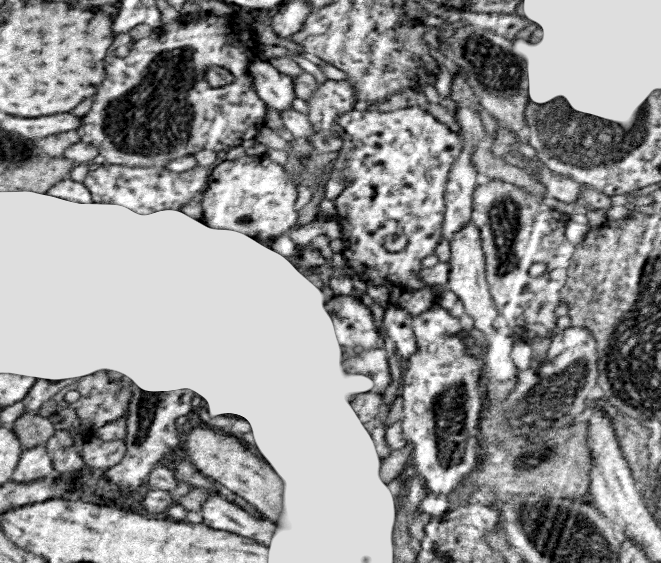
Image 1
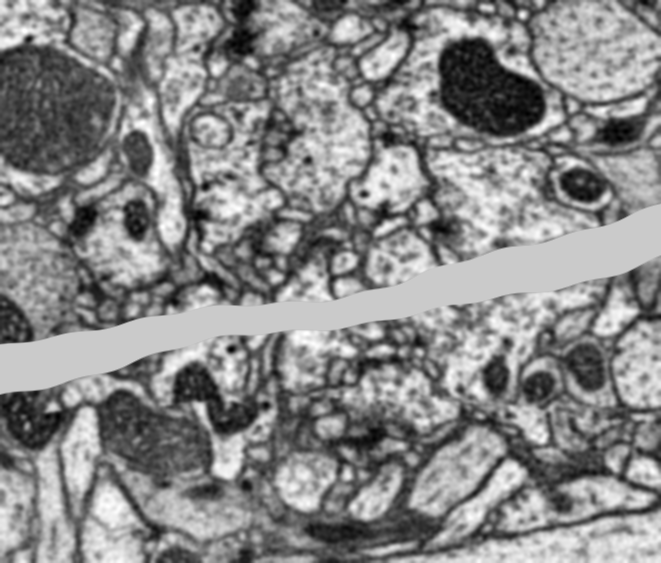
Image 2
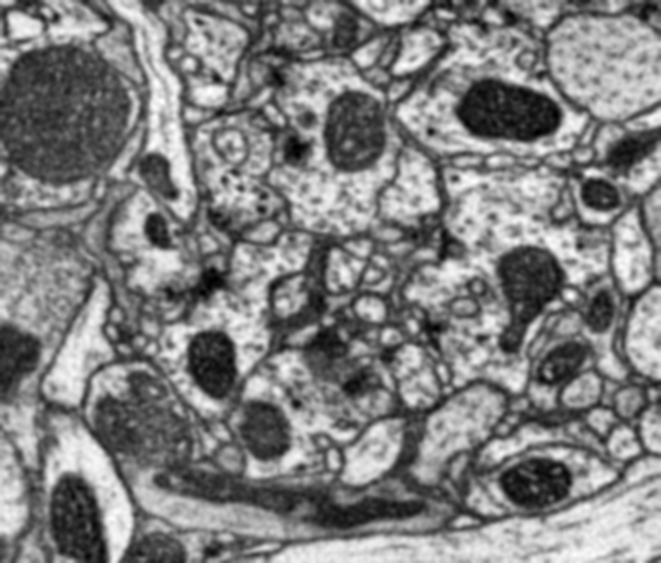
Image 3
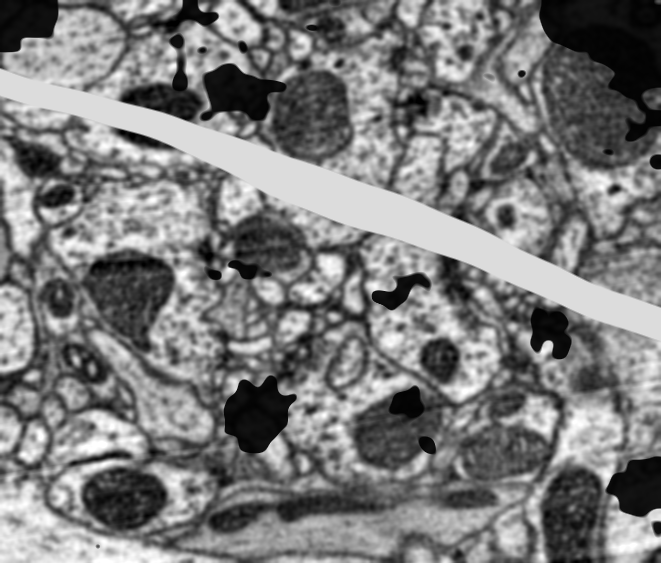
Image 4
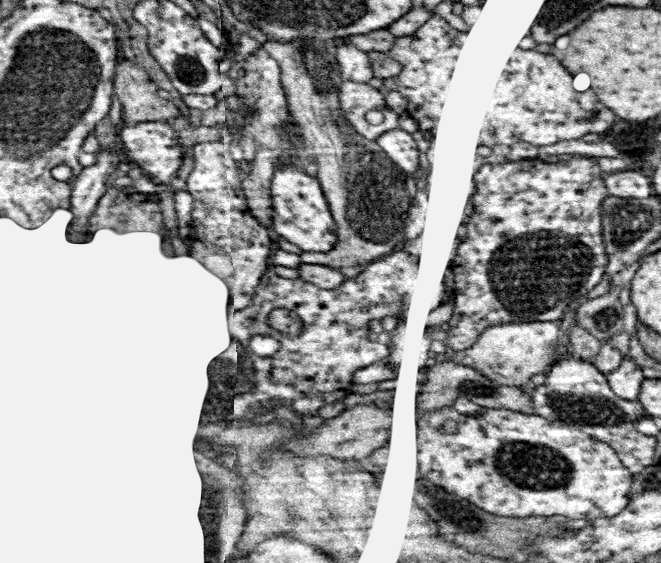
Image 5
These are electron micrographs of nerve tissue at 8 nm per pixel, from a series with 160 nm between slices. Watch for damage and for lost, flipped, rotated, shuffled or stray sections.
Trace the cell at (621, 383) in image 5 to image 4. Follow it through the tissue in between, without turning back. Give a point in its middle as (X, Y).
(35, 443)

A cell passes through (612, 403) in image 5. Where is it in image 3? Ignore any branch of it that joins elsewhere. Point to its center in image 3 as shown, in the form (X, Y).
(575, 433)

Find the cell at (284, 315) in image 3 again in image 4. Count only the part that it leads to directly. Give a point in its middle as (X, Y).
(352, 301)

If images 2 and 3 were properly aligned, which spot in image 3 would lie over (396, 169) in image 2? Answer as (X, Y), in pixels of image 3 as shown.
(417, 188)

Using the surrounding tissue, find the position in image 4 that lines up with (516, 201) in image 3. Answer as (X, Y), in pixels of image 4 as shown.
(140, 213)

